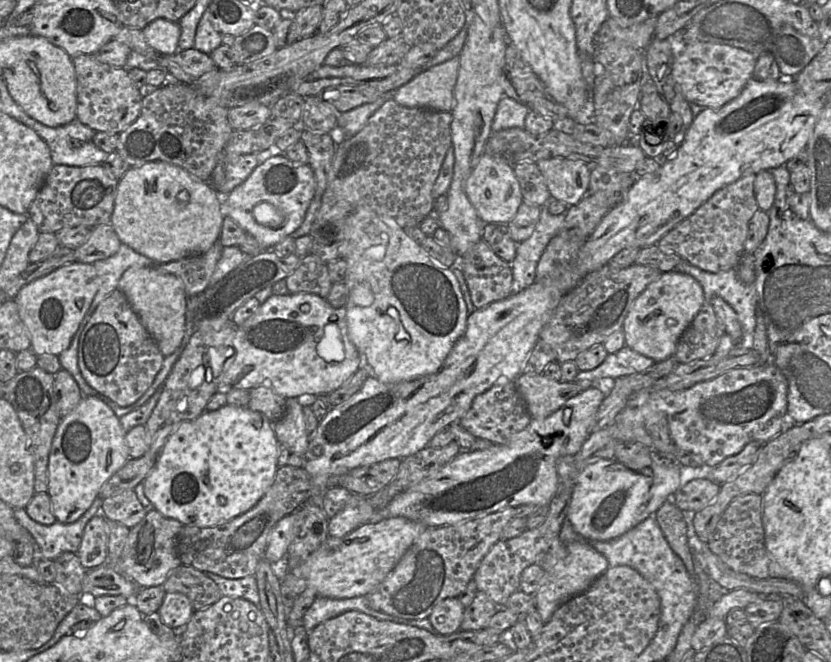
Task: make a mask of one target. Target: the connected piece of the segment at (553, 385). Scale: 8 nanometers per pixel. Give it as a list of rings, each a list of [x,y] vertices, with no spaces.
[[[521,373],[515,385],[532,418],[545,418],[557,411],[569,398],[591,386],[590,380],[562,382],[542,373]]]

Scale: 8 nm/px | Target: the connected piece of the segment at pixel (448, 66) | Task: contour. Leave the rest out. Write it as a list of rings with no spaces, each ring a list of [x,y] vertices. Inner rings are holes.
[[[460,57],[422,71],[392,93],[392,98],[406,108],[451,112],[454,104]]]

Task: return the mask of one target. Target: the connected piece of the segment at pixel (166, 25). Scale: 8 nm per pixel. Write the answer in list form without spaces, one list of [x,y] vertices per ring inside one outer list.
[[[156,19],[142,31],[149,46],[157,53],[172,55],[179,51],[181,28],[178,22]]]

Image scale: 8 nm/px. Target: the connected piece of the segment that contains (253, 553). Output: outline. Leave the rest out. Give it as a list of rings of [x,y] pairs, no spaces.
[[[289,465],[279,467],[271,487],[247,512],[217,526],[184,525],[176,540],[182,564],[226,578],[243,578],[251,575],[255,577],[257,566],[264,557],[268,536],[274,526],[301,507],[314,494],[314,480],[305,468]]]

